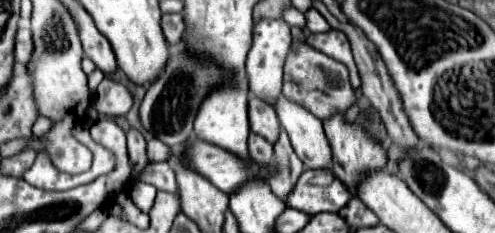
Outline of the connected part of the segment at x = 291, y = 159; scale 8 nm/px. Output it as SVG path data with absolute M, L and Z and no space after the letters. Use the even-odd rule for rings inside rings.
M280 127L280 137L274 143L274 161L276 161L276 167L274 167L274 173L268 177L268 183L272 191L284 201L288 191L292 191L292 183L296 183L298 177L302 175L304 165L292 151L288 133L282 127Z

